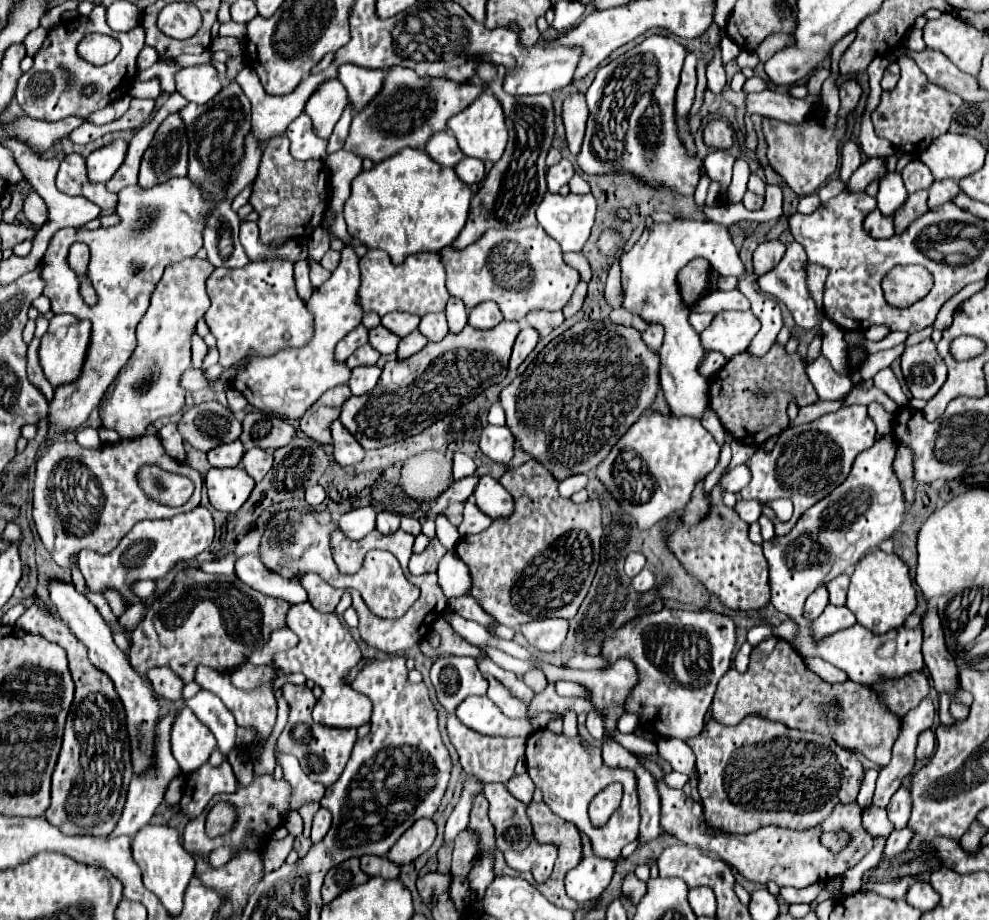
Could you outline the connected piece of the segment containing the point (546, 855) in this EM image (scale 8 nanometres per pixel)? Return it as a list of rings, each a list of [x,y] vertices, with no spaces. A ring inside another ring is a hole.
[[[502,783],[486,785],[484,795],[486,795],[488,803],[490,803],[490,811],[488,811],[490,823],[496,829],[496,849],[504,853],[506,863],[516,871],[530,871],[532,877],[536,881],[540,881],[540,883],[546,881],[550,877],[554,861],[556,861],[556,847],[542,845],[542,843],[538,843],[534,839],[532,823],[530,823],[530,819],[526,815],[526,805],[520,803],[518,799],[514,799]]]

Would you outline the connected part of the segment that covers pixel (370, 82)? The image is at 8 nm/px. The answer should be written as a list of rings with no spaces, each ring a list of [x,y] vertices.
[[[342,63],[338,67],[338,79],[344,83],[348,97],[354,103],[354,111],[360,111],[376,91],[380,91],[384,81],[384,71],[380,69],[366,69],[354,63]]]

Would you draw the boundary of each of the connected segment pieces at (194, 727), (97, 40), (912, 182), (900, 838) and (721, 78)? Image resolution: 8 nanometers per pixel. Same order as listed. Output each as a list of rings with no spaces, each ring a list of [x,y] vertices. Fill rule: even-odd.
[[[186,707],[172,725],[172,755],[184,775],[198,771],[216,747],[212,731]]]
[[[92,33],[86,35],[80,43],[78,43],[78,55],[94,65],[106,65],[108,61],[112,61],[120,51],[120,43],[108,35],[100,35],[100,33]]]
[[[918,159],[910,161],[910,163],[904,167],[902,179],[904,179],[904,185],[906,185],[906,189],[908,189],[910,193],[916,193],[916,191],[920,191],[920,189],[928,189],[928,187],[934,183],[934,177],[932,177],[932,173],[928,171],[928,167],[926,167],[922,161],[918,161]]]
[[[908,829],[892,831],[890,837],[888,837],[888,841],[886,841],[886,847],[882,851],[882,859],[892,859],[892,857],[900,855],[908,847],[910,837],[912,837],[912,831],[908,831]]]
[[[720,48],[714,51],[714,57],[706,68],[706,78],[708,89],[712,89],[714,93],[720,93],[727,82]]]

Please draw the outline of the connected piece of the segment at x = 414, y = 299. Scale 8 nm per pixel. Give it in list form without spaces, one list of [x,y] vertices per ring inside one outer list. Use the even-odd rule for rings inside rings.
[[[370,249],[360,259],[360,305],[364,311],[376,311],[380,317],[392,311],[406,311],[414,315],[444,311],[448,291],[444,287],[446,271],[440,261],[440,253],[416,253],[410,255],[402,265],[392,265],[384,251]]]

